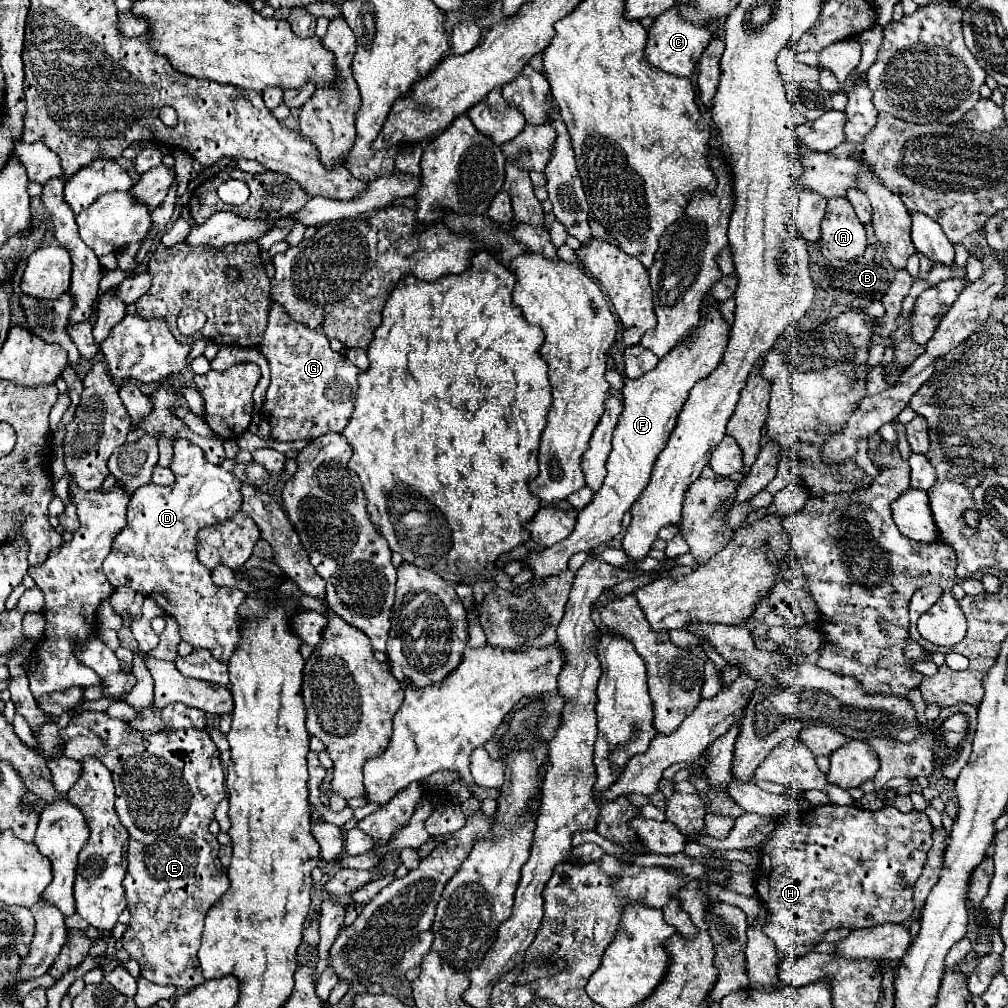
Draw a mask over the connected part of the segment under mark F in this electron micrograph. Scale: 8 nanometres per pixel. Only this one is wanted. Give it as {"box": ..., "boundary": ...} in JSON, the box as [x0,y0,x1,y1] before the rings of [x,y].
{"box":[524,298,730,588],"boundary":[[[704,298],[702,304],[702,318],[696,328],[696,334],[690,344],[680,344],[672,348],[664,358],[660,358],[658,366],[648,374],[640,376],[638,380],[624,380],[624,412],[620,414],[618,426],[612,438],[612,452],[606,462],[606,478],[600,490],[594,494],[592,502],[578,512],[578,524],[574,532],[546,550],[528,550],[524,558],[524,568],[532,572],[532,588],[542,586],[548,576],[556,576],[568,570],[568,560],[578,552],[590,552],[598,546],[610,542],[622,530],[622,516],[632,508],[638,496],[650,482],[652,466],[658,454],[664,450],[664,442],[668,442],[668,432],[676,426],[676,418],[696,382],[706,378],[722,360],[726,350],[730,326],[722,320],[718,306],[708,304]]]}

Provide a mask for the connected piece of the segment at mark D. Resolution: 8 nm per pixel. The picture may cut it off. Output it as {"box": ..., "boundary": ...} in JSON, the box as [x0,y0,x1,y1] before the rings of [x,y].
{"box":[102,440,246,662],"boundary":[[[190,440],[174,444],[170,468],[176,476],[172,486],[146,484],[134,492],[128,504],[128,524],[116,536],[102,568],[112,586],[128,586],[170,614],[178,622],[184,642],[194,648],[206,648],[214,658],[228,662],[242,640],[244,618],[240,618],[240,606],[246,602],[246,594],[216,586],[210,570],[196,558],[196,546],[198,532],[204,526],[216,526],[240,512],[238,478],[210,464],[200,446]]]}

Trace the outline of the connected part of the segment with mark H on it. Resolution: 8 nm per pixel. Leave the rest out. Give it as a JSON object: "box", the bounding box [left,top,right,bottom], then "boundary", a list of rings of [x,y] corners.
{"box":[756,806,932,958],"boundary":[[[816,806],[800,816],[780,820],[774,832],[760,846],[762,858],[756,870],[756,890],[766,910],[772,914],[764,932],[776,942],[780,958],[798,958],[810,952],[822,934],[830,928],[866,928],[878,924],[902,924],[910,918],[912,886],[920,878],[924,858],[932,846],[932,824],[926,812],[912,810],[908,814],[896,808],[880,808],[876,812],[860,806]]]}

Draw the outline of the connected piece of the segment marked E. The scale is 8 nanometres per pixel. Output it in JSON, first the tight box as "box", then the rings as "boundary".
{"box":[60,712,230,990],"boundary":[[[78,712],[72,716],[72,722],[60,730],[62,738],[66,740],[64,746],[64,756],[74,758],[74,760],[84,760],[84,758],[98,758],[112,774],[112,780],[116,784],[116,812],[124,824],[124,828],[130,832],[130,848],[128,848],[128,870],[126,870],[126,878],[124,878],[124,888],[126,888],[126,900],[128,900],[128,908],[130,908],[130,924],[128,930],[124,932],[124,950],[128,950],[128,954],[140,964],[140,972],[146,980],[156,982],[156,984],[172,984],[176,988],[182,990],[190,990],[196,988],[204,982],[204,976],[200,974],[200,966],[198,966],[198,948],[200,948],[200,938],[202,938],[202,922],[206,912],[212,908],[212,904],[218,902],[218,898],[228,890],[230,880],[226,876],[220,874],[220,870],[216,868],[216,860],[218,860],[218,850],[220,844],[216,840],[216,836],[212,836],[208,832],[210,822],[214,820],[214,810],[218,806],[218,802],[222,802],[226,798],[226,786],[224,786],[224,768],[220,764],[220,752],[216,748],[216,744],[210,740],[206,730],[172,730],[172,732],[156,732],[156,734],[140,734],[140,730],[132,730],[132,726],[128,726],[126,720],[118,720],[118,718],[110,718],[106,712]]]}

